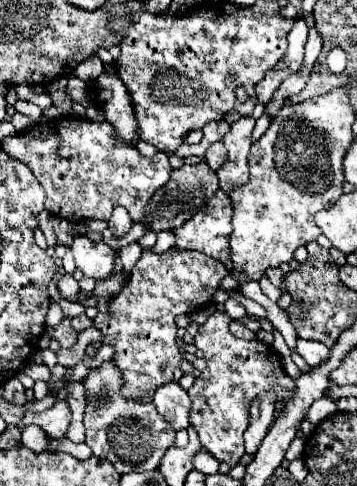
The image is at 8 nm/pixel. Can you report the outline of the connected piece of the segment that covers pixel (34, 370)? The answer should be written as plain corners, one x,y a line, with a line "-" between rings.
30,362
23,367
23,371
34,381
42,380
48,382
51,378
50,369
45,365
37,365

